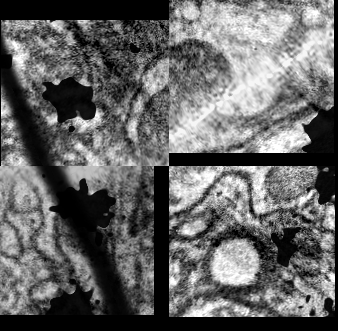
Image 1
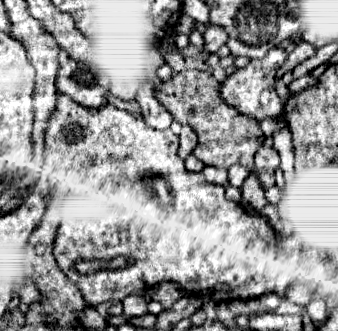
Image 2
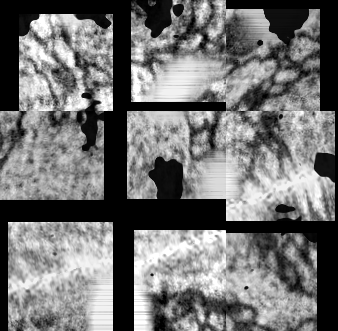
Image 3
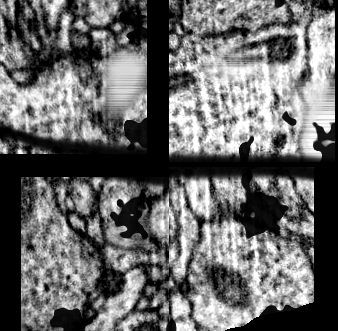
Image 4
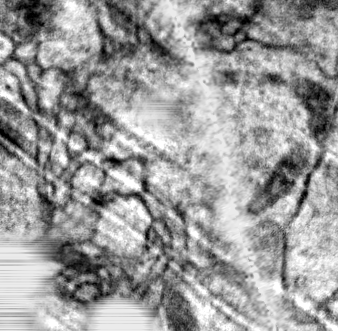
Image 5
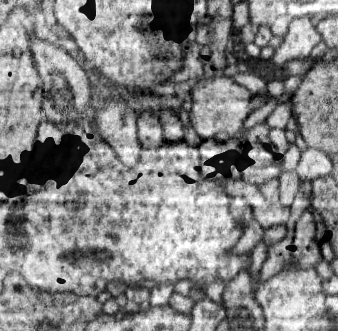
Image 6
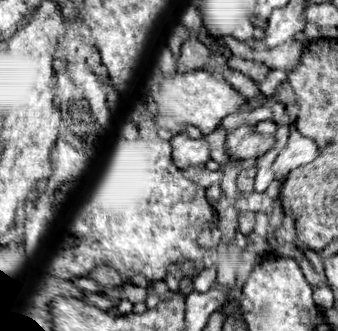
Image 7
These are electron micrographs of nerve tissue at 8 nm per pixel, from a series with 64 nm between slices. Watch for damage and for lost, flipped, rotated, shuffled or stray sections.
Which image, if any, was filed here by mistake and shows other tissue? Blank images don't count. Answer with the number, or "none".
1

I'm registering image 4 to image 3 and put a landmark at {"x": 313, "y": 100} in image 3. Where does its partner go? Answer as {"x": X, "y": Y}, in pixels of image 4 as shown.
{"x": 52, "y": 302}

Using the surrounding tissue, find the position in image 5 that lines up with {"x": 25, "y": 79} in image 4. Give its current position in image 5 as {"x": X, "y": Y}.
{"x": 112, "y": 46}

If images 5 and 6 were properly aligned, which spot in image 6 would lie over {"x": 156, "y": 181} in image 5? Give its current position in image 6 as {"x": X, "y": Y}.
{"x": 186, "y": 158}

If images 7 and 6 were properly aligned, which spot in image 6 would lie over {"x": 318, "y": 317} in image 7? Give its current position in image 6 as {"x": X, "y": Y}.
{"x": 329, "y": 323}

